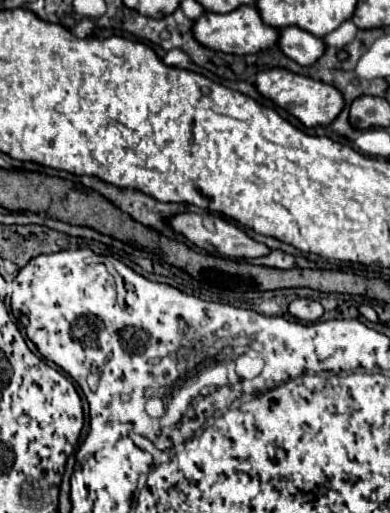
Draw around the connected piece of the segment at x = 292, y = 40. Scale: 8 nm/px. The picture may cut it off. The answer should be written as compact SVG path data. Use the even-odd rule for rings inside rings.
M285 27L279 31L281 51L299 65L313 65L325 53L325 41L299 27Z

